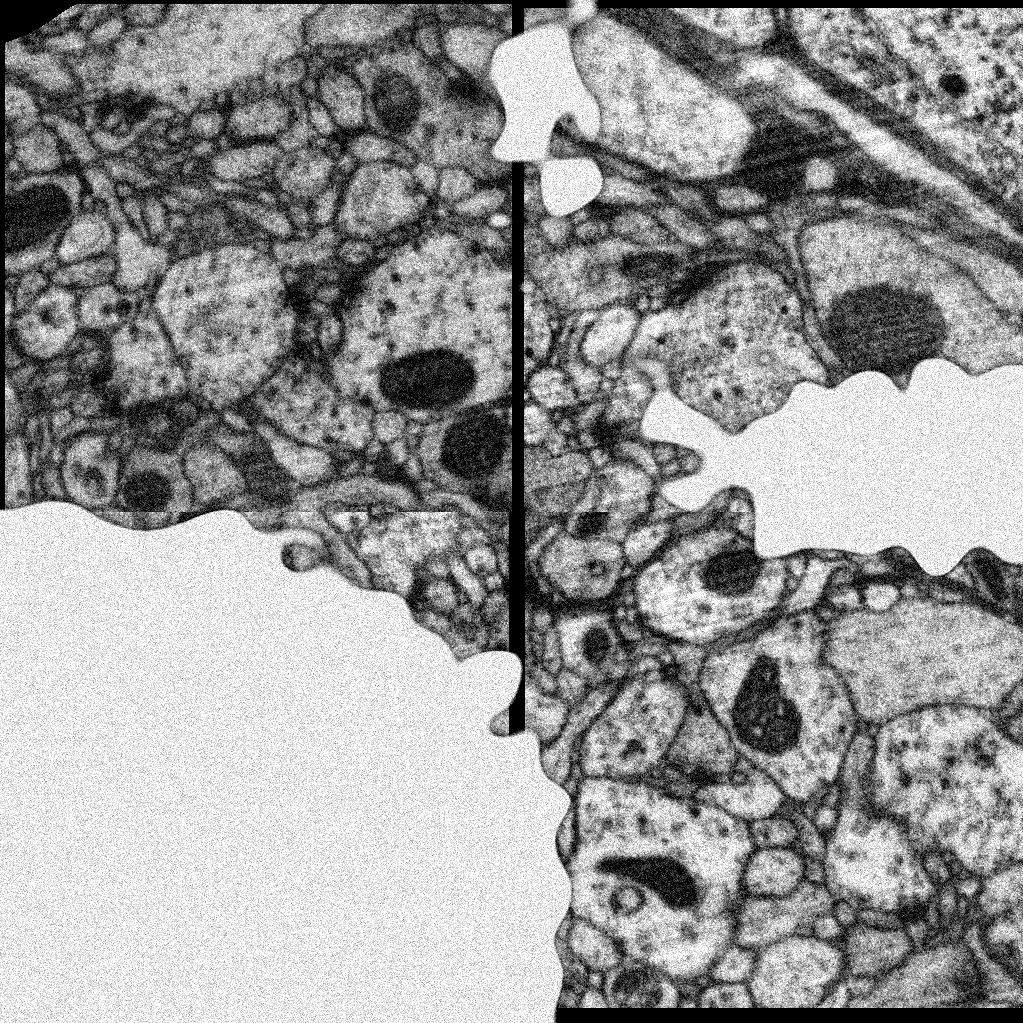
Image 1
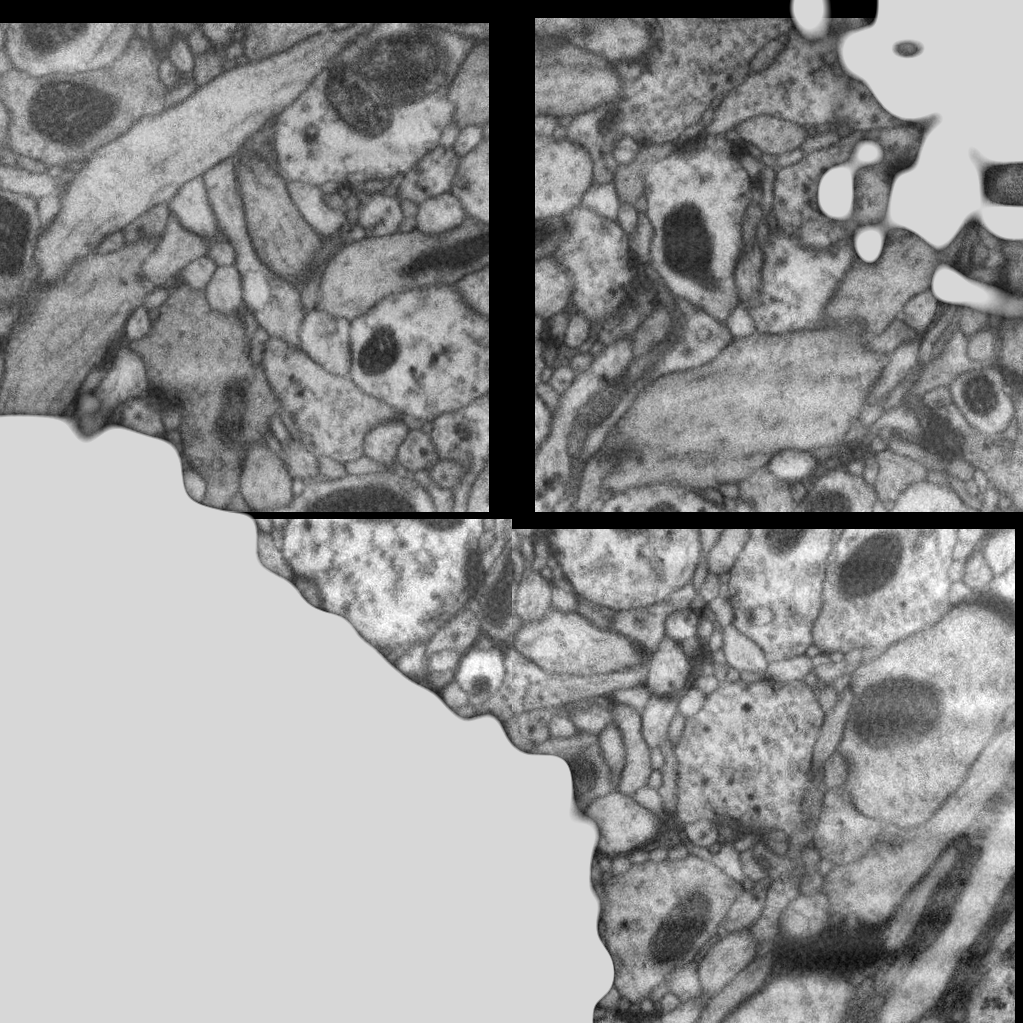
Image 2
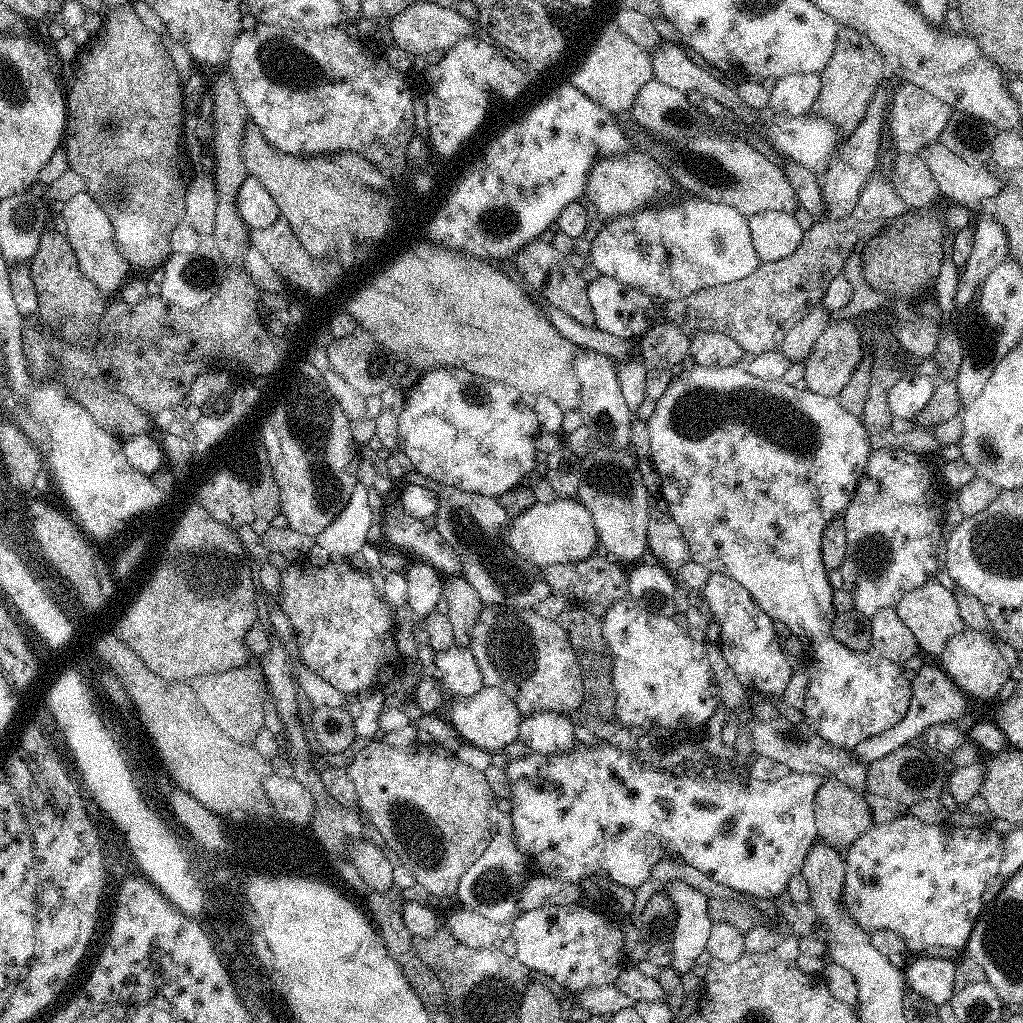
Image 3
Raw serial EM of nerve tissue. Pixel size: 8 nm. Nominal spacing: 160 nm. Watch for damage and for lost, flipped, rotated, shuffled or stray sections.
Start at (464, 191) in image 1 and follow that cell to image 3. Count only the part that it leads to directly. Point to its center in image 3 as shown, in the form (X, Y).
(476, 931)

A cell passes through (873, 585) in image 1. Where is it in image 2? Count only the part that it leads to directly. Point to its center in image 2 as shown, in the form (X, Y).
(791, 466)

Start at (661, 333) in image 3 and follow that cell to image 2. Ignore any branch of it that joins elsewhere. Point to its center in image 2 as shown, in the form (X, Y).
(416, 453)

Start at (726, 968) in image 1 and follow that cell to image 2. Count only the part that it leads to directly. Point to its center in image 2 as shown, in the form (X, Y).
(444, 212)

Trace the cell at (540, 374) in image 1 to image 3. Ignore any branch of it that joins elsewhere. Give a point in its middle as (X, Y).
(550, 733)

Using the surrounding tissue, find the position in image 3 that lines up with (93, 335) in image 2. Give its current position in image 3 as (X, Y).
(1012, 243)

